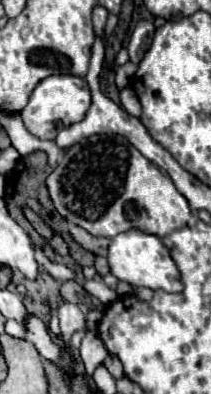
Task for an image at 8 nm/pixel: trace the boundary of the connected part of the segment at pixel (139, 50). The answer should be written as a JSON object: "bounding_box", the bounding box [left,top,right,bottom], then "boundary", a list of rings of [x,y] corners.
{"bounding_box":[127,20,156,63],"boundary":[[[147,20],[140,21],[132,33],[127,46],[130,61],[140,63],[146,51],[149,49],[156,28]]]}

